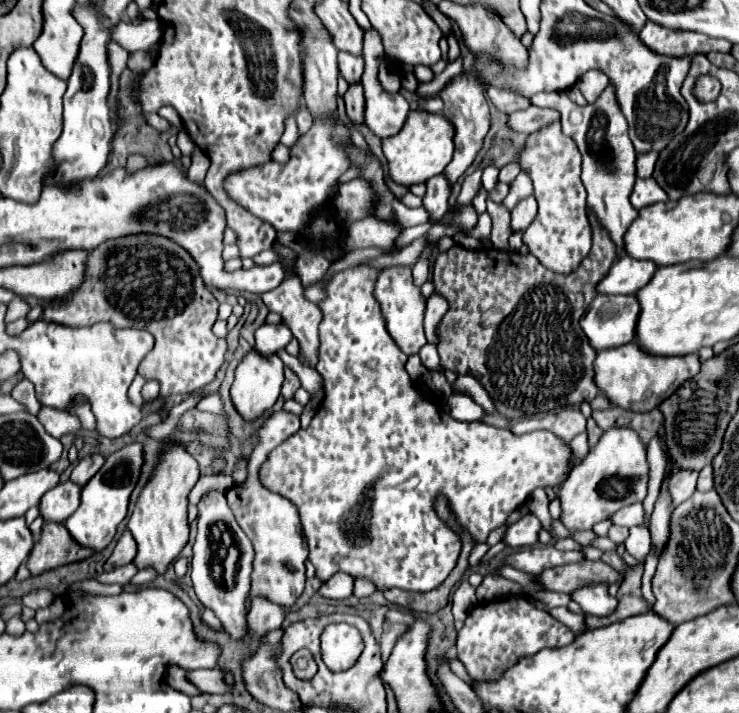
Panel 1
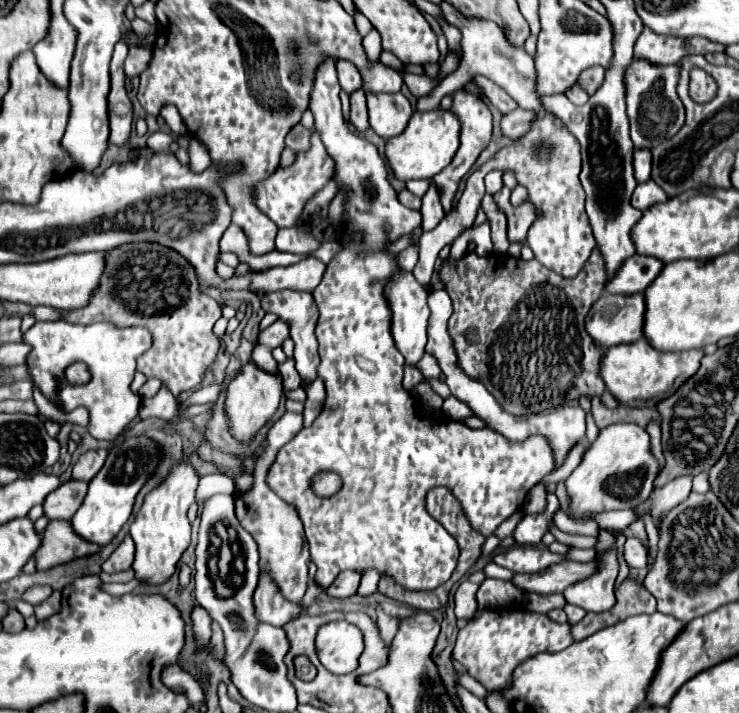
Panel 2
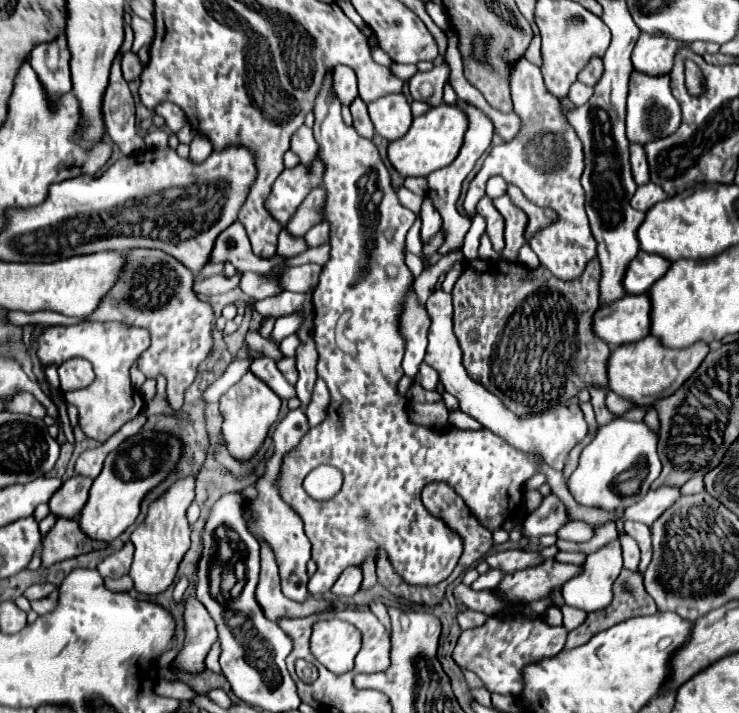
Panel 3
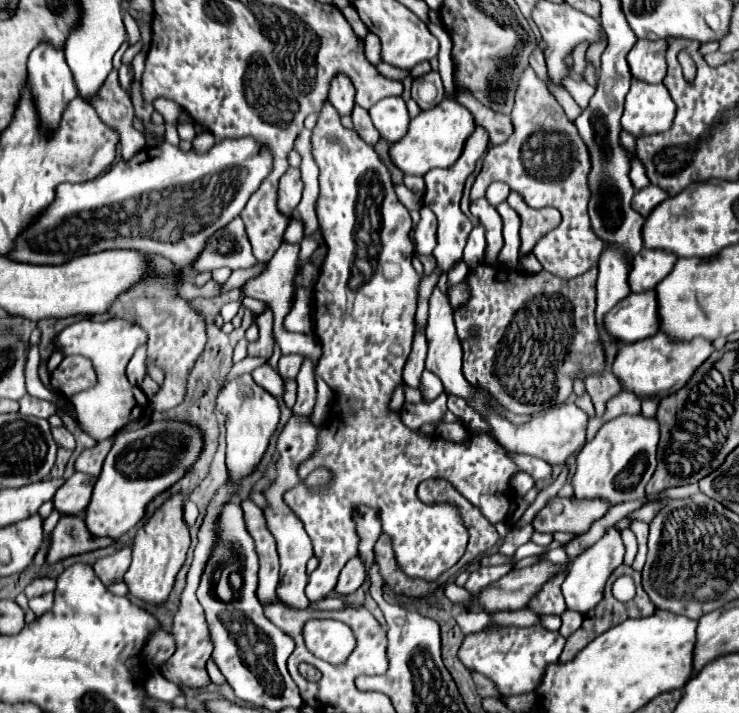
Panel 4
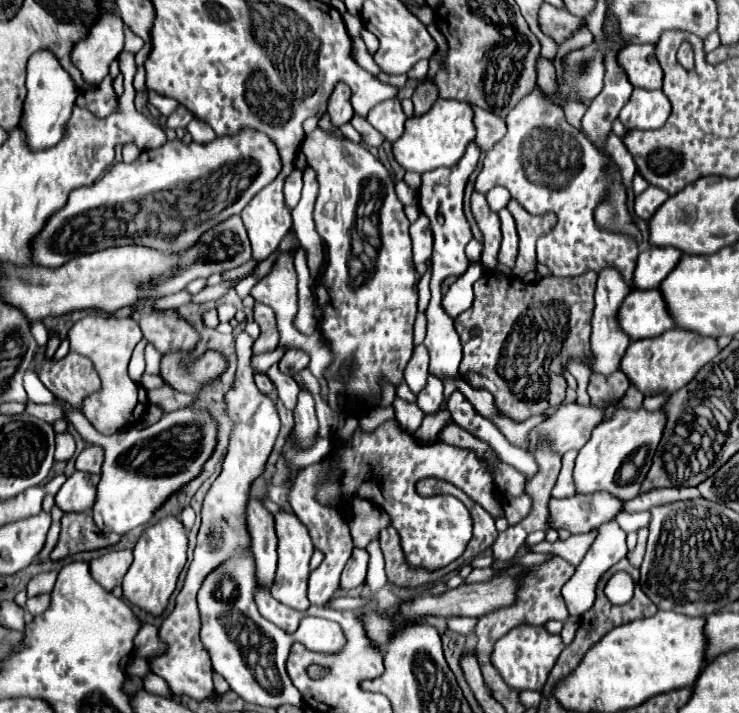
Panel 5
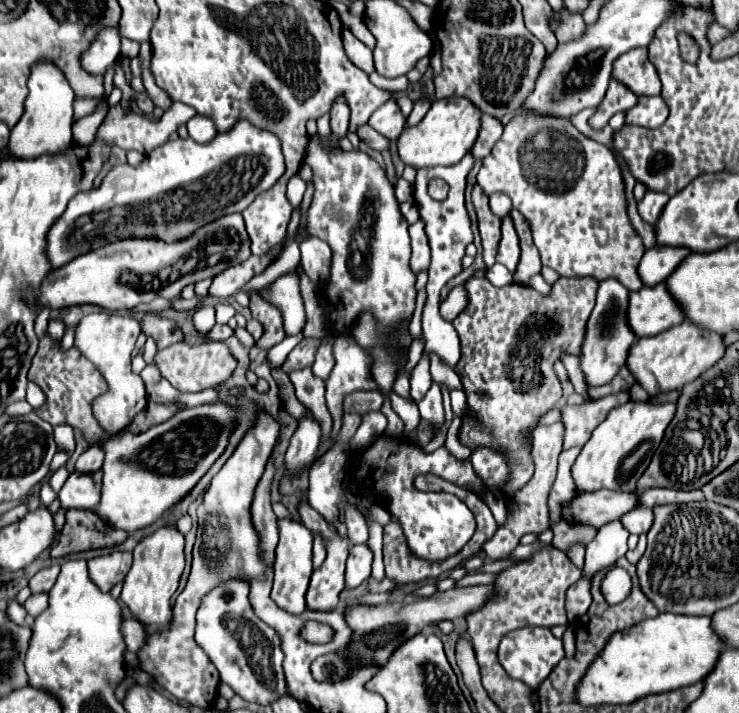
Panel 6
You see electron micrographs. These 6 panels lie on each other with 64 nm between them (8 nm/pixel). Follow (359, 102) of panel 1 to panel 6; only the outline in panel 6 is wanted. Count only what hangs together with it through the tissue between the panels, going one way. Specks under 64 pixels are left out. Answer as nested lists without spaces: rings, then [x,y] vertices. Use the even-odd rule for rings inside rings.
[[[368,124],[361,126],[357,130],[359,138],[374,150],[384,150],[388,148],[388,138],[382,136]]]

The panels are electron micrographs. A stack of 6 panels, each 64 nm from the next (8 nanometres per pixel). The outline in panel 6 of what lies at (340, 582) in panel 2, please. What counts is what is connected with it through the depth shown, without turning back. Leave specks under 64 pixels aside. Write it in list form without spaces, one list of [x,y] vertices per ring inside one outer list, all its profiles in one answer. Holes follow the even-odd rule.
[[[366,544],[350,546],[350,556],[346,564],[346,588],[356,588],[370,578],[372,552]]]

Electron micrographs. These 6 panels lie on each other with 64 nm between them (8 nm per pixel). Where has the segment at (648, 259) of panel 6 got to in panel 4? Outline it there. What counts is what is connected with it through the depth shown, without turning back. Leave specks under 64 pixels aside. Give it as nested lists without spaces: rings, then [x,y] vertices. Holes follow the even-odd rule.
[[[640,252],[632,260],[632,268],[628,274],[628,286],[632,292],[652,290],[674,266],[676,256],[668,256],[668,252]]]

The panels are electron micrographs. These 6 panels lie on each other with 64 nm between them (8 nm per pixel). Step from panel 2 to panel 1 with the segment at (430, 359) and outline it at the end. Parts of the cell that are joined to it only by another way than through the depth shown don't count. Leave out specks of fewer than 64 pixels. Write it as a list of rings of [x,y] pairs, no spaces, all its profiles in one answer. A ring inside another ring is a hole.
[[[434,342],[424,344],[418,354],[420,354],[420,358],[422,358],[422,362],[424,362],[426,368],[430,368],[430,370],[440,370],[440,358],[438,358],[436,344],[434,344]]]

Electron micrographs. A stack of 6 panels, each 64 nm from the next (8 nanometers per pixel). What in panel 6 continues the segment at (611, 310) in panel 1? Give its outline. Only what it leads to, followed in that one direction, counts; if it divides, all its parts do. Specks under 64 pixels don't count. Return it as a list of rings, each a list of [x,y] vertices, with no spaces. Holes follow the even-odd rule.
[[[656,284],[652,288],[640,288],[636,292],[630,292],[626,314],[628,326],[638,338],[656,336],[684,322],[684,314],[674,304],[672,296],[666,290],[666,284]]]

